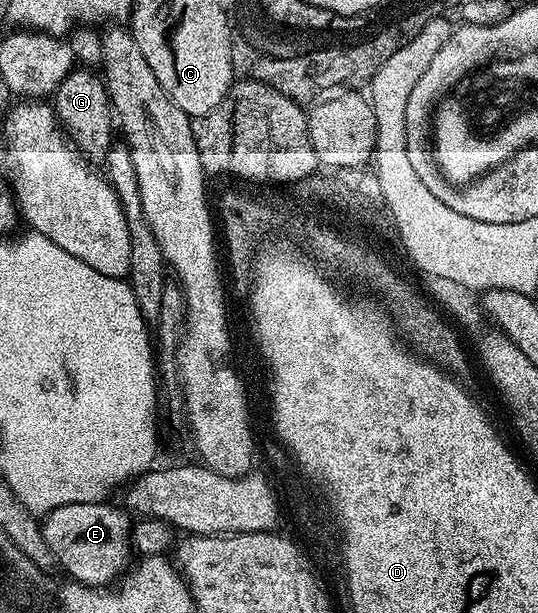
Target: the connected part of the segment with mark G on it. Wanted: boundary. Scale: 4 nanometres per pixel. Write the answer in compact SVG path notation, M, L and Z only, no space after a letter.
M74 69L58 85L50 106L72 146L89 161L103 161L114 142L114 112L105 80L95 70Z

